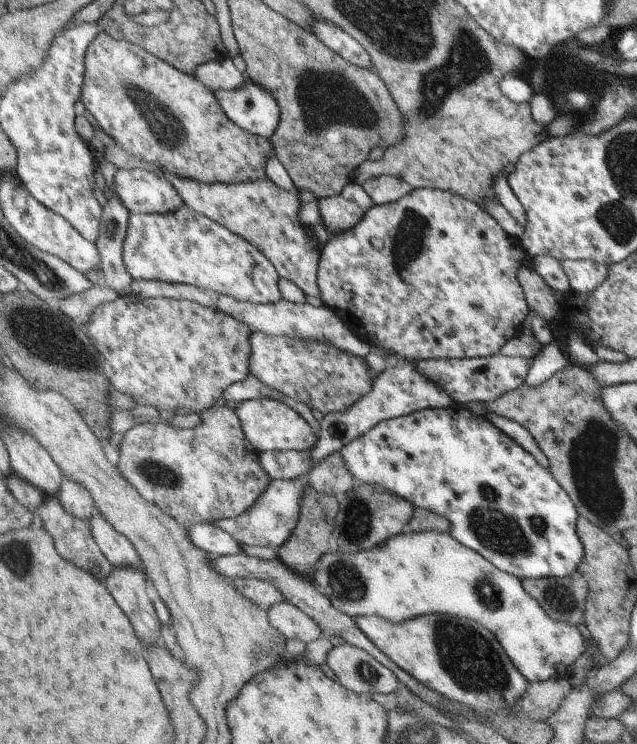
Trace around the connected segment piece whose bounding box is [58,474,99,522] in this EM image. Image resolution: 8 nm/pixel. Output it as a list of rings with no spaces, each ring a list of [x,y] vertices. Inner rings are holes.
[[[66,474],[63,478],[63,488],[59,490],[58,495],[74,516],[86,519],[88,522],[99,512],[91,490]]]

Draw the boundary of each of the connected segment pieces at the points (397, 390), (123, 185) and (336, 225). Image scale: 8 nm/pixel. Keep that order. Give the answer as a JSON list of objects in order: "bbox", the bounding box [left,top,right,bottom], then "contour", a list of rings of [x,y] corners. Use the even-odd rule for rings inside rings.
[{"bbox":[311,361,454,462],"contour":[[[404,361],[397,367],[388,367],[376,378],[375,386],[367,395],[360,397],[355,405],[347,411],[328,413],[321,421],[321,432],[318,442],[312,448],[311,459],[318,462],[322,457],[328,457],[332,453],[338,453],[343,446],[355,441],[359,436],[367,433],[379,422],[401,417],[422,409],[441,409],[454,404],[454,399],[430,377],[417,369],[415,361]]]},{"bbox":[115,169,183,214],"contour":[[[120,169],[115,176],[117,195],[130,213],[168,214],[183,204],[170,181],[145,169]]]},{"bbox":[310,195,365,254],"contour":[[[342,195],[321,198],[316,204],[321,220],[310,228],[312,228],[311,238],[315,240],[315,248],[321,254],[322,248],[332,235],[352,229],[363,220],[365,211]]]}]

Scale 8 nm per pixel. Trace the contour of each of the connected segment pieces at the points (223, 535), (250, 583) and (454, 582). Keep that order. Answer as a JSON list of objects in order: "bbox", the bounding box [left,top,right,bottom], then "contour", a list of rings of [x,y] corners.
[{"bbox":[188,523,244,557],"contour":[[[210,523],[189,524],[188,530],[193,542],[210,556],[223,557],[244,553],[241,544],[233,536]]]},{"bbox":[232,577,286,610],"contour":[[[254,577],[234,579],[232,584],[246,598],[249,598],[265,610],[279,605],[282,601],[286,601],[286,596],[284,596],[278,587],[273,583],[269,583],[266,579],[257,579]]]},{"bbox":[312,532,586,683],"contour":[[[402,532],[384,539],[377,546],[350,556],[340,549],[330,550],[319,558],[312,572],[318,590],[350,618],[376,615],[397,623],[402,616],[404,620],[410,620],[420,614],[468,618],[480,622],[495,634],[529,683],[566,678],[572,674],[572,666],[584,651],[586,640],[574,625],[550,618],[516,575],[500,570],[471,547],[462,546],[447,532]]]}]

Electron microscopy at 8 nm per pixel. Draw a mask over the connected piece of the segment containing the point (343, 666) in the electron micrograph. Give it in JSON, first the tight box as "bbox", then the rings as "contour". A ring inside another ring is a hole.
{"bbox":[327,643,396,692],"contour":[[[344,643],[333,647],[327,661],[339,682],[354,692],[394,692],[396,674],[367,651]]]}

